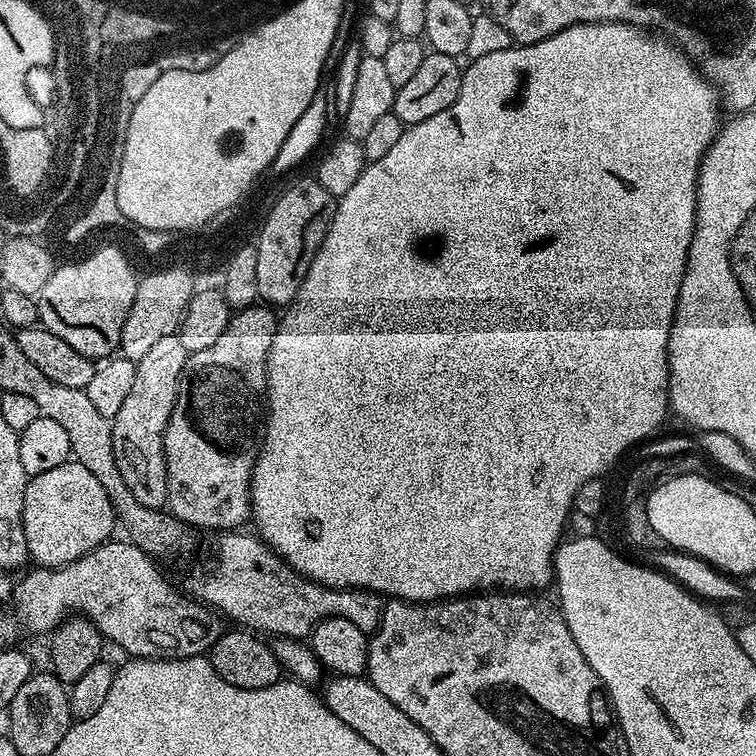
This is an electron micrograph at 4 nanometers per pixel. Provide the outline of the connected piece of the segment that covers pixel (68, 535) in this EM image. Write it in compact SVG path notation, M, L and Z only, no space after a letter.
M75 462L54 466L54 470L46 470L46 474L38 474L29 479L25 486L21 518L29 557L41 568L65 568L67 564L72 564L92 552L99 544L105 543L113 535L112 527L115 529L118 524L110 498L106 496L106 490L102 490L102 482L98 482L98 478L94 478L86 466Z

